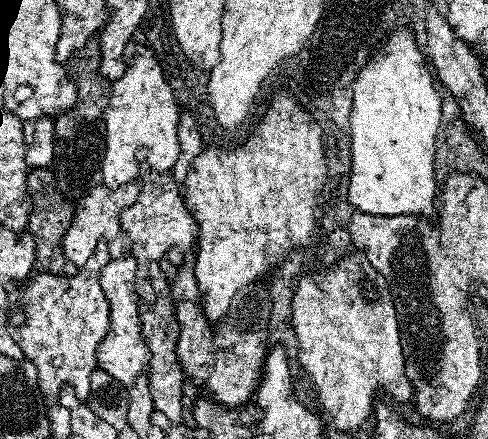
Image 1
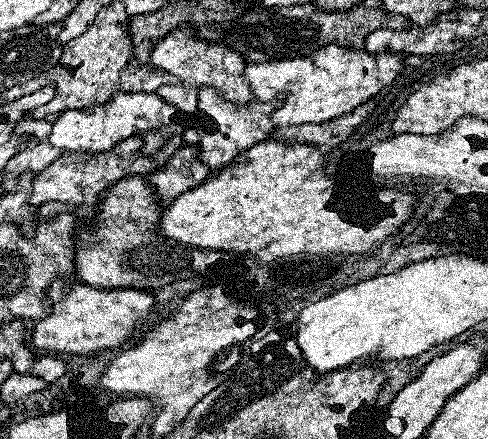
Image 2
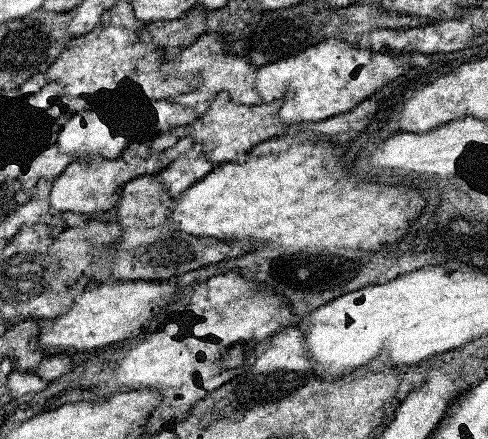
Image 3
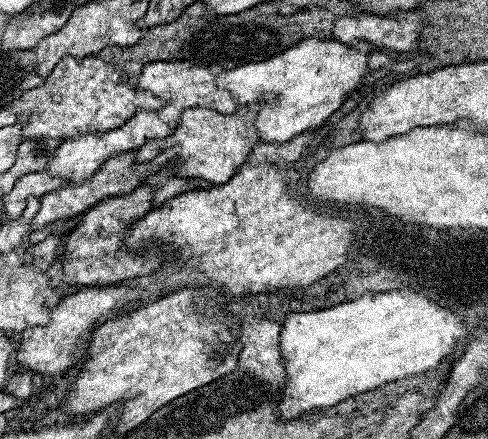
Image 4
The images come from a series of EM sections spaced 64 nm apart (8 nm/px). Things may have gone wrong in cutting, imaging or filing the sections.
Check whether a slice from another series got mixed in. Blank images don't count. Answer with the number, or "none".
none

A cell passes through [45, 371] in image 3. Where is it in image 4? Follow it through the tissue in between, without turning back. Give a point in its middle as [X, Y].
[20, 386]

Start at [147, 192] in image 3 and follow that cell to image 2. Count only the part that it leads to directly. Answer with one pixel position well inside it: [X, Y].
[125, 250]

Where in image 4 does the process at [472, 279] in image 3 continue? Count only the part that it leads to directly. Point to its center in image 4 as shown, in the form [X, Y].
[382, 338]

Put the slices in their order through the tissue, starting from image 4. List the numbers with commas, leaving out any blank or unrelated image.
4, 1, 2, 3

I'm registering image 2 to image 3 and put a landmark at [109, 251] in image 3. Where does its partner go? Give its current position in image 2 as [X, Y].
[94, 250]

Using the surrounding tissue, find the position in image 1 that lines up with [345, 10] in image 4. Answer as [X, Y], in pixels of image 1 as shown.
[87, 66]

